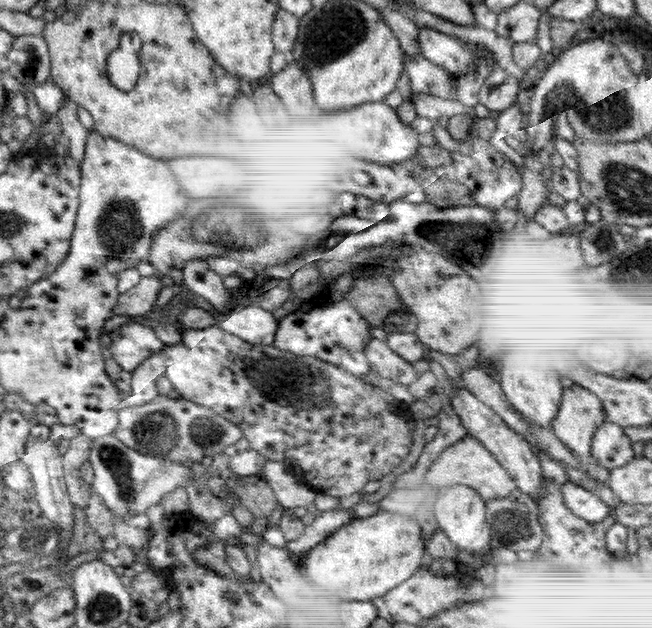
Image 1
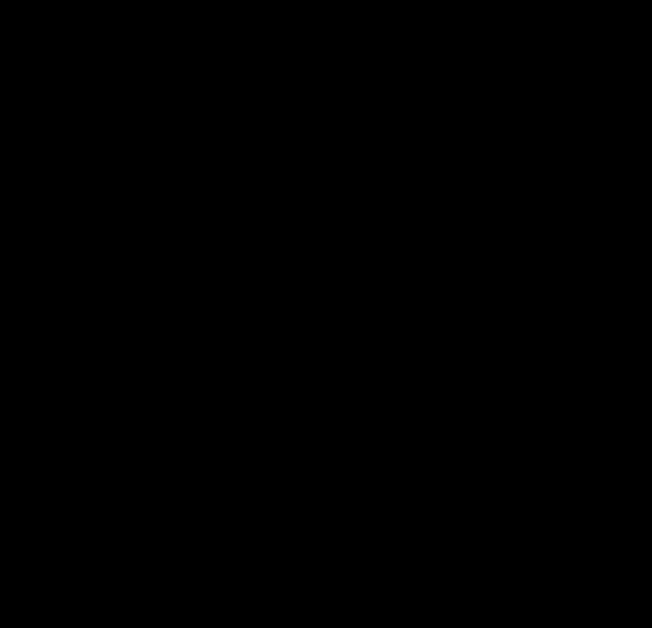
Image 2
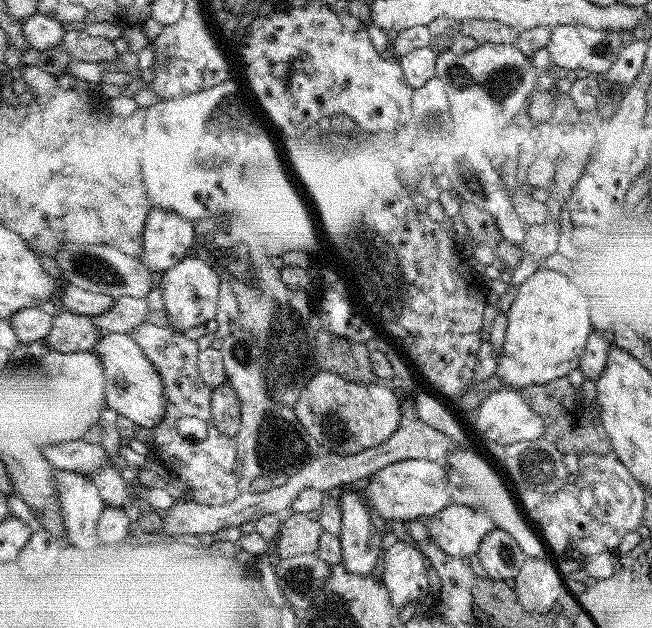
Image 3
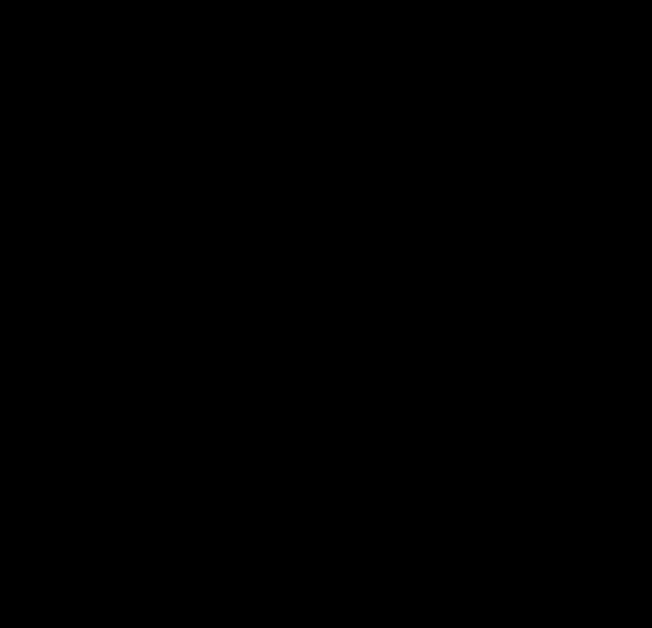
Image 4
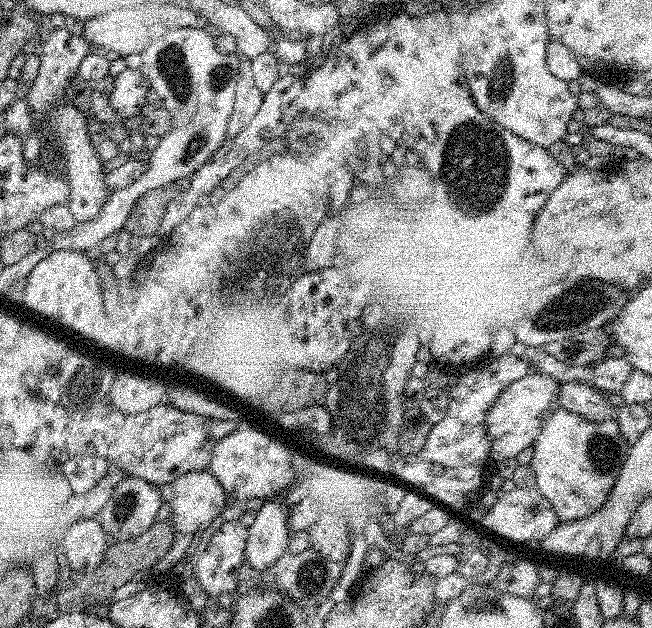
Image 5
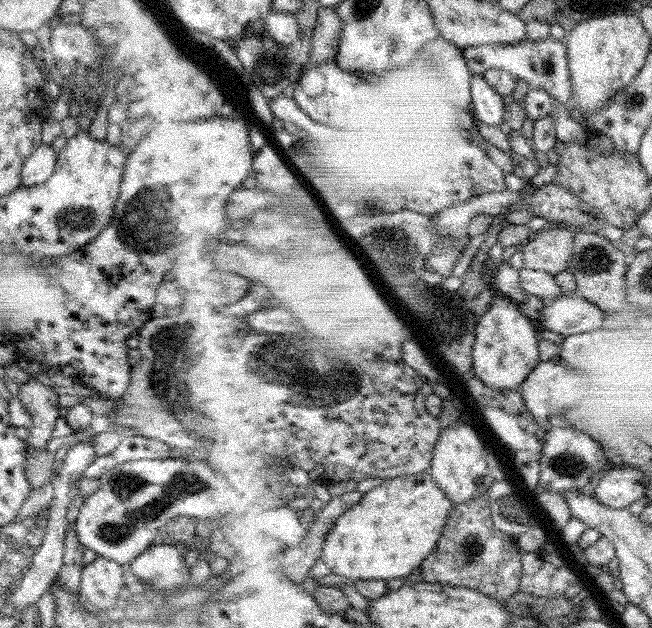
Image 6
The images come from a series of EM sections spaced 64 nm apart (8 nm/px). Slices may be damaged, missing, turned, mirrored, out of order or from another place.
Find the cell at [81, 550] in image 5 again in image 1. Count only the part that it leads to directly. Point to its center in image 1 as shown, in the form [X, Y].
[643, 482]

